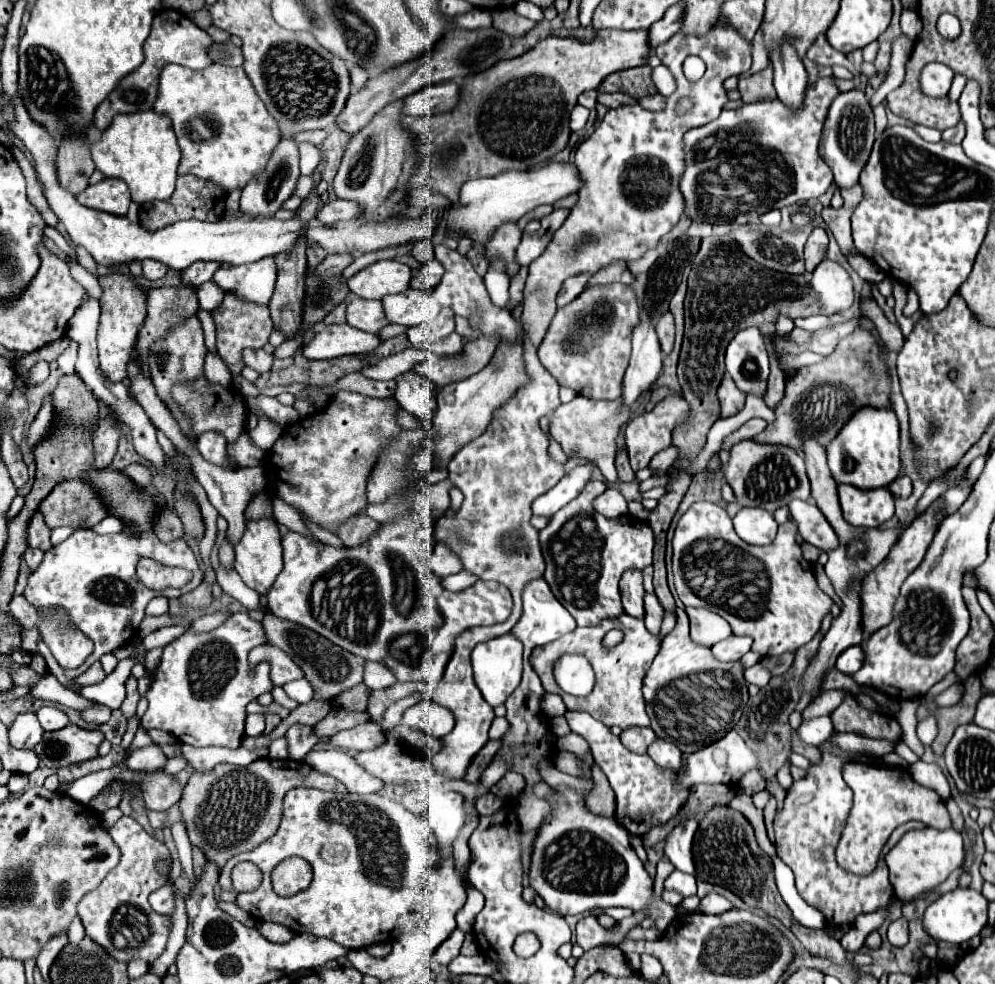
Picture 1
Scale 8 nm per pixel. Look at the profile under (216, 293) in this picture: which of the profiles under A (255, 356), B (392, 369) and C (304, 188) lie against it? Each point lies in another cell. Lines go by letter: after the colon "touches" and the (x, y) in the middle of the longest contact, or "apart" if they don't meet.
A: apart
B: apart
C: apart

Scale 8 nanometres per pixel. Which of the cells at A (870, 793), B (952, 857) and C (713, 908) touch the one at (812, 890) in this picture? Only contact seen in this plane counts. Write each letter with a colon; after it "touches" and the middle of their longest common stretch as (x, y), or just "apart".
A: touches (844, 826)
B: touches (889, 880)
C: apart

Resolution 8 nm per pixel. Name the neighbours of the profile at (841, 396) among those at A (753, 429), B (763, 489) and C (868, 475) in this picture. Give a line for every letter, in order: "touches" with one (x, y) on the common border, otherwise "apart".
A: touches (762, 431)
B: touches (777, 443)
C: touches (852, 415)

